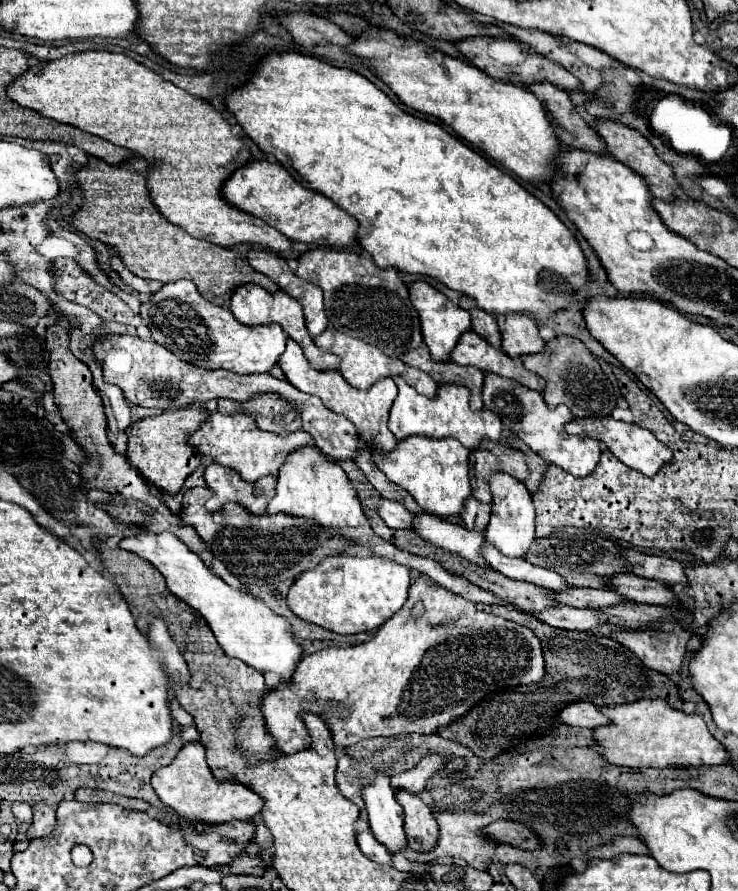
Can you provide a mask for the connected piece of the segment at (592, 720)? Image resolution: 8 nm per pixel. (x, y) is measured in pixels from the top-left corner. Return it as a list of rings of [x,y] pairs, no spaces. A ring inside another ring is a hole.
[[[577,701],[577,703],[563,707],[563,711],[559,713],[559,719],[563,719],[565,725],[589,727],[589,729],[607,723],[607,719],[601,715],[599,707],[595,707],[593,703],[587,703],[587,701]]]

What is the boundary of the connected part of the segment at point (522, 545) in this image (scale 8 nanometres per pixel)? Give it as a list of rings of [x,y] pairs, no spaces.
[[[493,473],[489,485],[493,503],[491,503],[491,521],[487,525],[485,537],[491,545],[499,547],[503,555],[523,557],[535,539],[535,507],[531,501],[531,493],[519,479],[511,477],[509,473]]]

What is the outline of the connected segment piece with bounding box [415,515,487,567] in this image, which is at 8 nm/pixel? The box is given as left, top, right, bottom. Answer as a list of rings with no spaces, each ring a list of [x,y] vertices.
[[[417,515],[415,517],[415,533],[419,533],[425,541],[457,553],[469,559],[475,565],[487,567],[485,559],[481,557],[481,543],[483,535],[475,531],[467,531],[463,525],[453,525],[449,521],[437,521],[431,515]]]

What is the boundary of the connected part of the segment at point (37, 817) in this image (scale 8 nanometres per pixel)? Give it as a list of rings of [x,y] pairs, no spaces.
[[[37,803],[33,809],[35,809],[33,823],[27,829],[27,839],[29,841],[31,839],[37,839],[37,837],[47,837],[55,829],[55,807]]]

